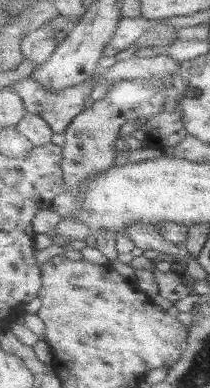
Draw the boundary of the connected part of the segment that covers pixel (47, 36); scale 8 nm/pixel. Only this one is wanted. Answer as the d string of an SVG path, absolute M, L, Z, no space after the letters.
M49 21L49 23L45 23L42 28L28 32L28 34L24 36L24 40L22 40L22 44L20 44L23 56L26 57L35 68L40 67L43 63L46 63L50 57L54 56L54 52L56 52L57 49L54 33L58 33L58 30L54 30Z

